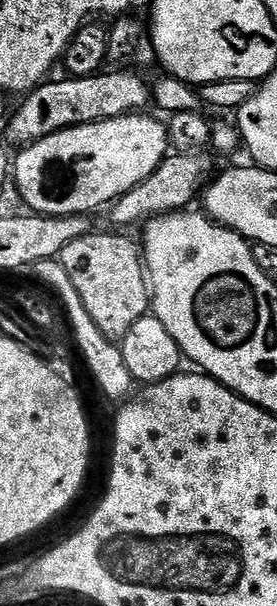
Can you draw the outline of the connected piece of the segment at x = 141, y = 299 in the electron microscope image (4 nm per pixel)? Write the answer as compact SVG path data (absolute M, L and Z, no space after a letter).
M96 233L84 235L83 237L79 237L75 241L71 241L71 245L64 247L59 256L60 263L67 271L67 275L70 277L70 281L74 285L75 289L78 290L79 297L82 299L82 304L85 306L87 313L90 314L91 320L95 323L98 329L101 330L102 333L112 341L120 341L125 339L131 327L135 325L135 321L139 321L144 317L144 315L150 314L151 311L151 283L147 278L147 268L143 262L142 248L138 246L138 244L136 247L136 245L133 244L127 236L125 236L128 234L117 234L121 235L96 235Z

